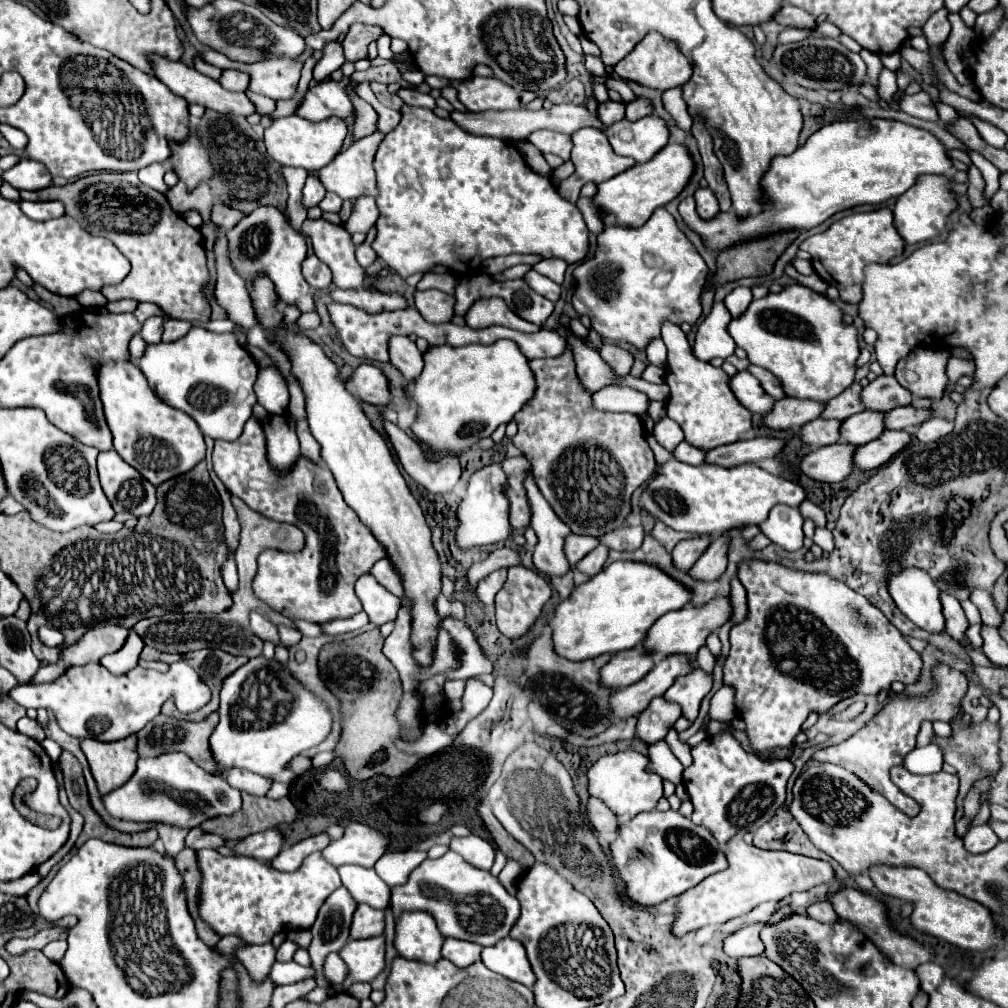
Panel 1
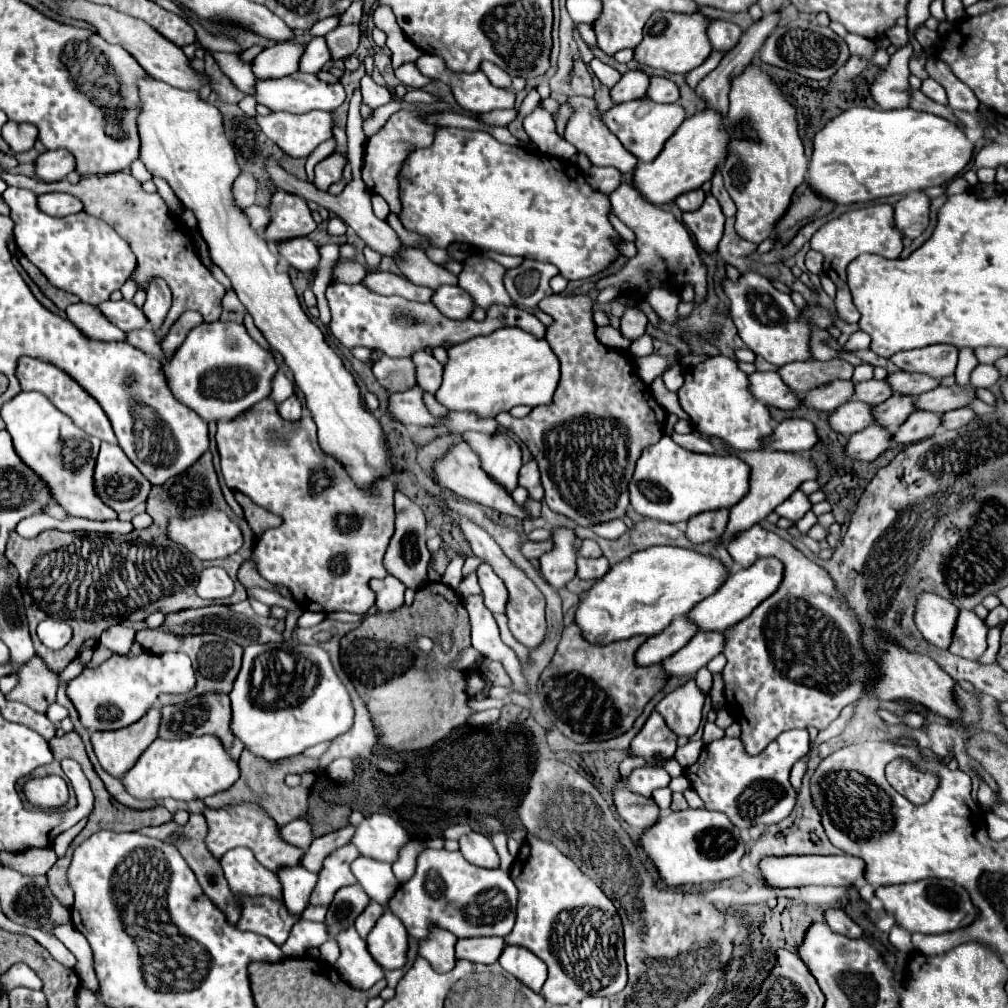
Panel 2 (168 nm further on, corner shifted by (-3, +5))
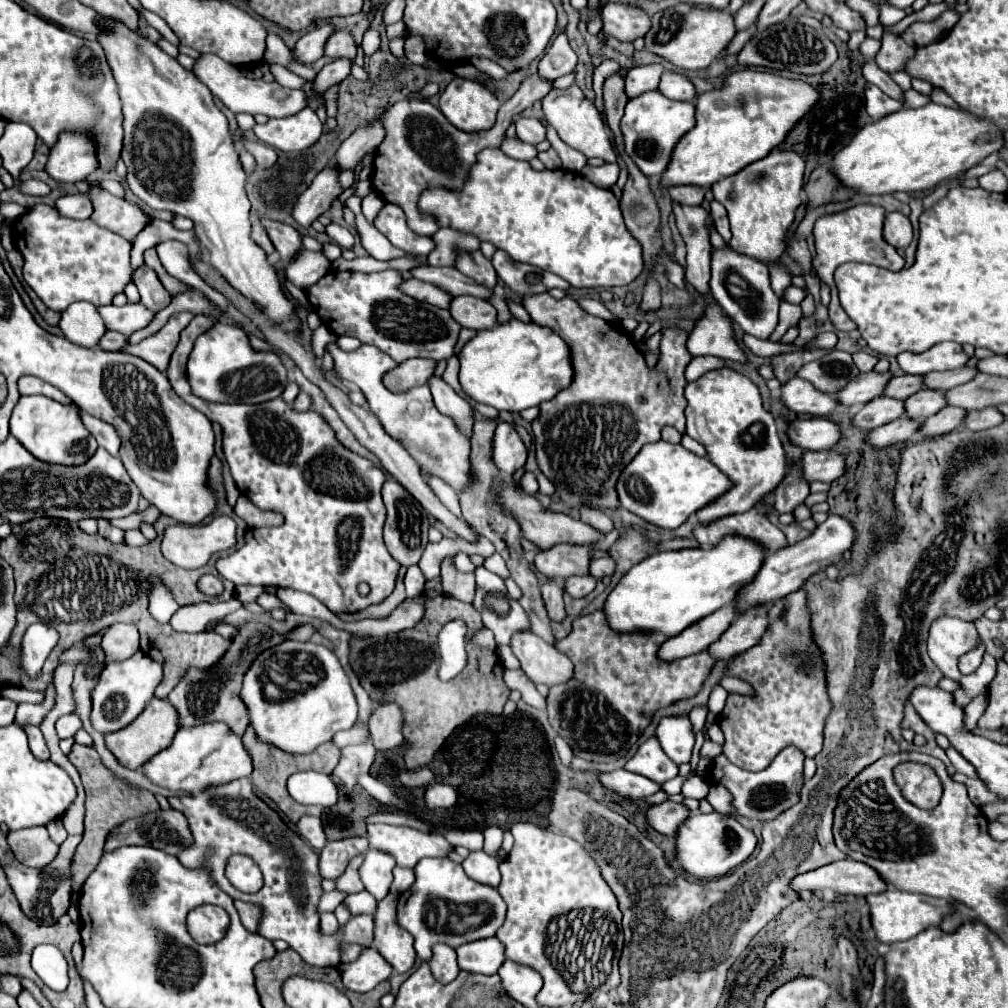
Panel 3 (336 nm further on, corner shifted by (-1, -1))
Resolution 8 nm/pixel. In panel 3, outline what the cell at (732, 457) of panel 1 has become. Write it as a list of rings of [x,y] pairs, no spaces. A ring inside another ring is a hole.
[[[813,417],[793,421],[789,425],[789,437],[795,445],[803,445],[807,451],[833,449],[841,439],[841,427],[827,417]]]

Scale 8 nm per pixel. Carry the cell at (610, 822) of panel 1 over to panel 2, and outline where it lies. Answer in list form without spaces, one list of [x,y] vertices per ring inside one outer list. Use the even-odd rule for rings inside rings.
[[[615,789],[613,803],[617,807],[617,815],[631,827],[639,827],[645,831],[659,817],[659,807],[653,799],[641,799],[641,795],[631,795],[631,791]]]

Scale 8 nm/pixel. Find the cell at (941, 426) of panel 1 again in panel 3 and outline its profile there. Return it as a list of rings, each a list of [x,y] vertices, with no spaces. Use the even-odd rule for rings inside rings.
[[[987,407],[987,409],[979,409],[979,411],[969,411],[969,417],[965,417],[965,427],[973,429],[973,431],[983,431],[983,429],[991,429],[999,423],[1003,423],[1003,413],[999,413],[997,407]]]

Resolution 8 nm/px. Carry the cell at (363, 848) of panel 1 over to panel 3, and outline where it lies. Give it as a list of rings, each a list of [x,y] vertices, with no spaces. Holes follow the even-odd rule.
[[[385,823],[367,825],[369,847],[391,853],[399,867],[413,869],[423,857],[447,857],[453,845],[435,833],[421,833],[411,827],[395,827]]]

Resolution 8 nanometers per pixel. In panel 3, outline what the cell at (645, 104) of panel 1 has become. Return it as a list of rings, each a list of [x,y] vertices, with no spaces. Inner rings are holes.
[[[665,71],[659,83],[661,93],[665,93],[665,97],[675,99],[675,101],[693,101],[695,99],[695,85],[689,81],[689,77],[685,77],[683,73],[675,73],[675,71]]]

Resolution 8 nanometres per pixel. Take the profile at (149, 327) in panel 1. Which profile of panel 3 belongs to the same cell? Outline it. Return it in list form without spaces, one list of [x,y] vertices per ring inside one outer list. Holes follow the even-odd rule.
[[[141,265],[141,267],[135,271],[133,281],[135,281],[135,285],[139,287],[141,303],[143,303],[147,309],[151,309],[153,313],[157,313],[157,311],[161,311],[161,309],[165,309],[165,307],[169,305],[171,295],[169,295],[169,291],[161,285],[157,273],[155,273],[151,267]]]

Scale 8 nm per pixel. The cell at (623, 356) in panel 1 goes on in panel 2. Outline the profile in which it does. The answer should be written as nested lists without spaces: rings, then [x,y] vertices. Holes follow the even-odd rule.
[[[627,309],[625,315],[621,317],[621,333],[625,339],[635,341],[645,333],[647,327],[647,317],[641,309]]]

